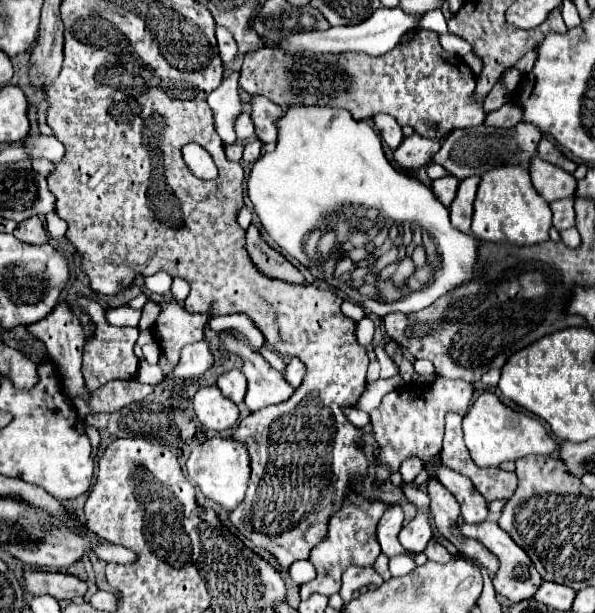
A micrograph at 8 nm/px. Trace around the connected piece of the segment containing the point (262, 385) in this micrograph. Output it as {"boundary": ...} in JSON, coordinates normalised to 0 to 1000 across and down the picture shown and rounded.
{"boundary":[[[368,543],[368,550],[382,573],[398,576],[408,586],[408,608],[418,622],[412,657],[422,670],[435,670],[449,661],[476,657],[492,644],[496,635],[482,625],[482,618],[472,608],[452,599],[452,592],[439,579],[425,576],[418,566],[402,560],[385,543]]]}

